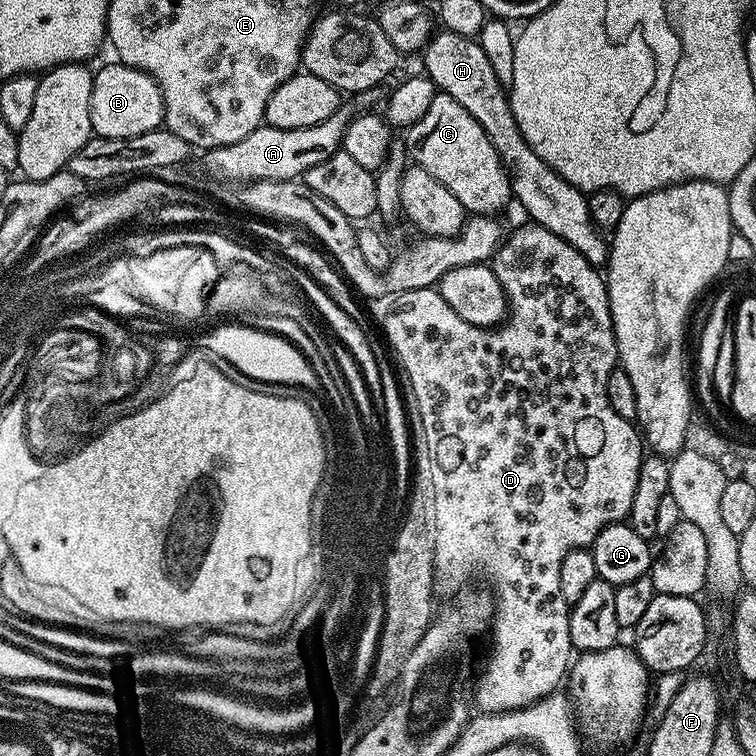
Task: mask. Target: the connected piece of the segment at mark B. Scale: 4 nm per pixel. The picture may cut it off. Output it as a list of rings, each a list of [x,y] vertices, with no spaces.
[[[113,62],[109,68],[95,73],[90,98],[90,118],[92,131],[107,140],[114,138],[134,138],[164,124],[164,99],[155,80],[139,68],[129,68],[127,64]]]

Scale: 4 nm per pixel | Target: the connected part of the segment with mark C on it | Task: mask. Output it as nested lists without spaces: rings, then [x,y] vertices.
[[[437,94],[434,102],[430,102],[430,110],[407,129],[406,143],[415,167],[430,170],[462,202],[465,213],[496,214],[513,199],[507,171],[483,126],[454,98]]]

